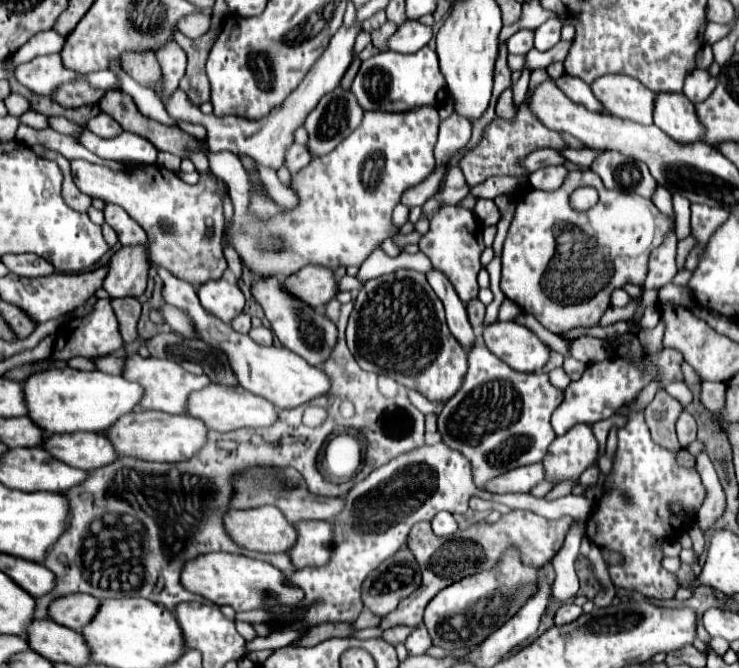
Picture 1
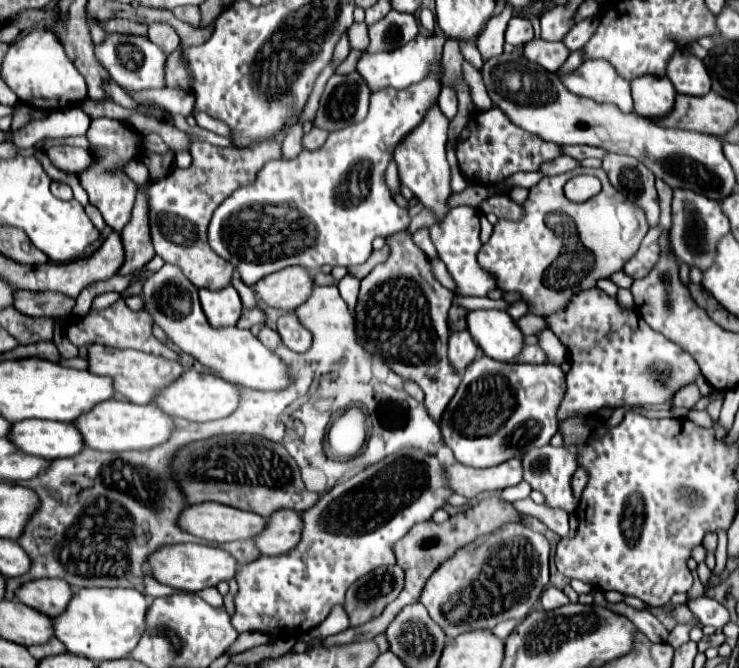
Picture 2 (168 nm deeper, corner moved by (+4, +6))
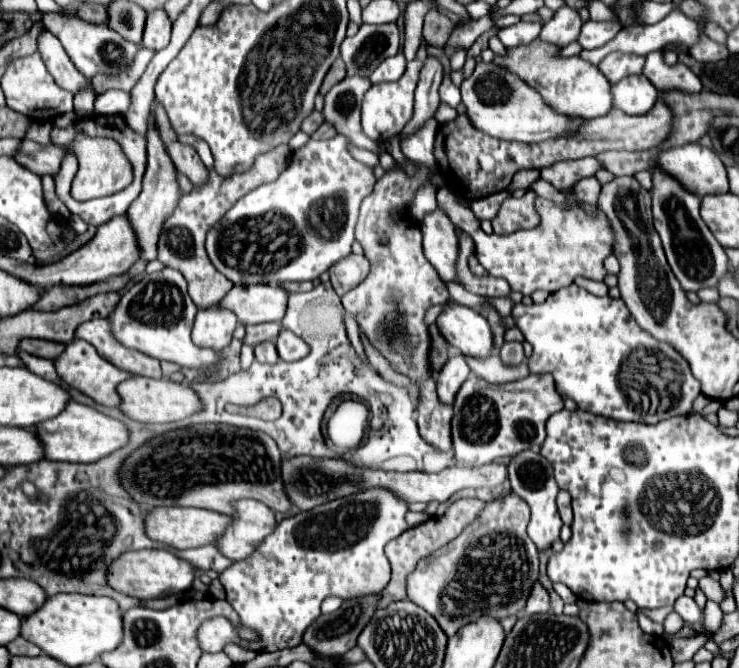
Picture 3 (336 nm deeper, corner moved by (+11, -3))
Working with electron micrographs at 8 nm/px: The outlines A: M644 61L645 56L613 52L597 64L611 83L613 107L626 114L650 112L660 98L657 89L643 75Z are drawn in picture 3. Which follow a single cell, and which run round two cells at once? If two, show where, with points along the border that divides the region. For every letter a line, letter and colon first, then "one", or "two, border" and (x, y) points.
A: two, border (642, 74), (633, 73), (625, 75), (611, 83)

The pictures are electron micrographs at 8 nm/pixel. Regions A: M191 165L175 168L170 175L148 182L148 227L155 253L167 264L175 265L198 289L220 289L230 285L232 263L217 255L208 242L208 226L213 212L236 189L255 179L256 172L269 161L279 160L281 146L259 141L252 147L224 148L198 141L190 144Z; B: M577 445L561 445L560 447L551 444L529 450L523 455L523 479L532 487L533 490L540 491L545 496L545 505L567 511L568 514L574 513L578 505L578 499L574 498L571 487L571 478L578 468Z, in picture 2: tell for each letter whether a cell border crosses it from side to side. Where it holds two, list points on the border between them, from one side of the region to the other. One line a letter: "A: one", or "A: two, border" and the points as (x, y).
A: one
B: one

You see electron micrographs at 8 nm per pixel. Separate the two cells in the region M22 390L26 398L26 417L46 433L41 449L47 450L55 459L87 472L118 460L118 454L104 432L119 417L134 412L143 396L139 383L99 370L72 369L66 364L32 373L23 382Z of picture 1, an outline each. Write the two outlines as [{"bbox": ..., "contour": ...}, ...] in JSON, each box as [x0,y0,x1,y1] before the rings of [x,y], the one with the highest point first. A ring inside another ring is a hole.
[{"bbox":[22,364,143,435],"contour":[[[66,364],[60,368],[45,367],[32,373],[23,382],[22,390],[26,398],[26,417],[30,417],[46,435],[107,432],[119,417],[134,412],[143,396],[139,383],[99,370],[72,369]]]},{"bbox":[40,433,118,472],"contour":[[[55,433],[46,435],[40,447],[55,459],[87,472],[118,460],[113,444],[104,433]]]}]

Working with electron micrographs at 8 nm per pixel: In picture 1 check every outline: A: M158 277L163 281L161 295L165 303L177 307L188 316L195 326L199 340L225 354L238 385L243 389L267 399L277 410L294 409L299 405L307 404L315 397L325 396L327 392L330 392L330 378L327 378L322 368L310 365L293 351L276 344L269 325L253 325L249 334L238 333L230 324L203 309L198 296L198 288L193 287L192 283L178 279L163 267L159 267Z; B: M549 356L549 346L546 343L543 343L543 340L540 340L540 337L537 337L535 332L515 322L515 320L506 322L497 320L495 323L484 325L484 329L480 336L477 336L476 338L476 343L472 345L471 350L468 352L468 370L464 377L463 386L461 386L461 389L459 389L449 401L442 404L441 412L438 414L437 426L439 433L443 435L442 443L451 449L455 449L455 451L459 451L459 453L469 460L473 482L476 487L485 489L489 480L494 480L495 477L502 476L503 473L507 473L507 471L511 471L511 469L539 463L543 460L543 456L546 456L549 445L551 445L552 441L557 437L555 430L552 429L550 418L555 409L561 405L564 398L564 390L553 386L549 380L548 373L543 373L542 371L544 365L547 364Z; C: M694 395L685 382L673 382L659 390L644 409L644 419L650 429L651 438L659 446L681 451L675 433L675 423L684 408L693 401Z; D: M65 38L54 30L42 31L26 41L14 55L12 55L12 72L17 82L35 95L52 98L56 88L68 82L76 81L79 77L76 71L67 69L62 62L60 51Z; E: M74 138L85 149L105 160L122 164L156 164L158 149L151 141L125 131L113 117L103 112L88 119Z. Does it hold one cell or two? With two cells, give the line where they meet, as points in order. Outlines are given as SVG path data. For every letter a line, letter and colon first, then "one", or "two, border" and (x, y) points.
A: two, border (247, 334), (260, 344), (276, 344)
B: two, border (480, 336), (484, 344), (514, 370), (524, 372), (541, 370)
C: two, border (664, 391), (673, 396), (684, 407)
D: two, border (59, 53), (39, 54), (19, 63), (13, 68)
E: two, border (85, 126), (96, 135), (105, 138), (116, 136), (123, 129)

